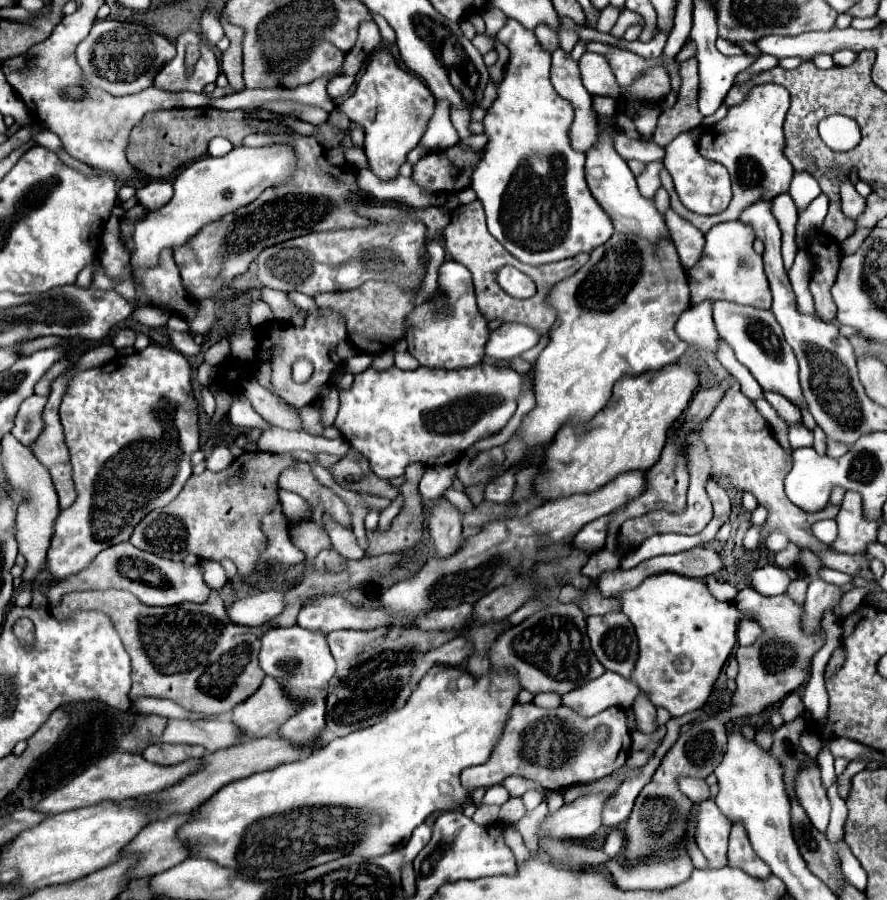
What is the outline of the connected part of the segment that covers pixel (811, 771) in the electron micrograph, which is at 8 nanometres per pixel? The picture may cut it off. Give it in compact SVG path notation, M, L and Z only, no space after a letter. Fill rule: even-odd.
M808 764L800 770L796 778L796 798L810 816L812 824L826 832L828 818L830 818L830 802L826 798L826 790L820 782L820 768L816 764Z

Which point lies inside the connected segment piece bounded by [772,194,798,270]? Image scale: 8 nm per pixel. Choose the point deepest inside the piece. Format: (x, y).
(784, 210)

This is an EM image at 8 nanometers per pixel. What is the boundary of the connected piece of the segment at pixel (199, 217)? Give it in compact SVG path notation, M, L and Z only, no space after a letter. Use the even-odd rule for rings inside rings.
M272 144L260 148L232 148L226 156L206 156L186 166L174 180L174 196L158 210L146 212L132 232L134 250L130 268L154 268L162 250L174 250L194 238L206 224L254 202L266 188L278 186L294 174L296 152L286 144Z

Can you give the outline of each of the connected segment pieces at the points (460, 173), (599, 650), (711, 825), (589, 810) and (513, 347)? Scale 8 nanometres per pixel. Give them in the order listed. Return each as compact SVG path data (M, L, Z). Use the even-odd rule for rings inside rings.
M460 144L442 152L430 152L414 164L412 180L422 184L422 188L430 188L430 192L460 192L470 186L470 176L478 160L482 160L482 152Z
M622 612L588 618L588 638L592 652L606 670L630 678L638 660L638 640L634 626Z
M706 800L698 808L698 832L696 844L708 860L710 868L722 868L728 864L728 834L732 822L722 816L714 800Z
M590 792L570 804L564 804L554 816L546 816L540 826L540 834L566 836L574 840L592 836L602 826L602 808L610 796L612 794L606 792Z
M502 324L490 332L484 352L486 356L496 360L510 360L534 348L538 340L540 340L538 332L524 324Z

